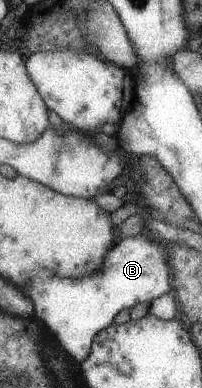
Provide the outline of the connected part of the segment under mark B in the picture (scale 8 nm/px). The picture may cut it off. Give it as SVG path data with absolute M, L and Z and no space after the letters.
M141 232L126 240L120 239L104 256L104 264L84 278L58 278L56 274L40 268L30 282L21 288L22 294L34 305L36 318L48 328L56 343L77 363L88 358L96 332L108 327L112 318L138 302L150 303L160 294L168 293L168 268L164 262L166 246L148 238Z

